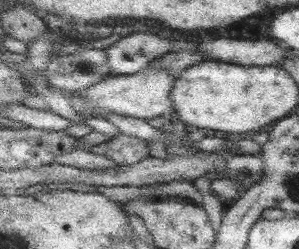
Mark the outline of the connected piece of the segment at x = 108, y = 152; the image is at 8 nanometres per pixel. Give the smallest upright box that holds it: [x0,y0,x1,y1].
[90,134,151,165]

